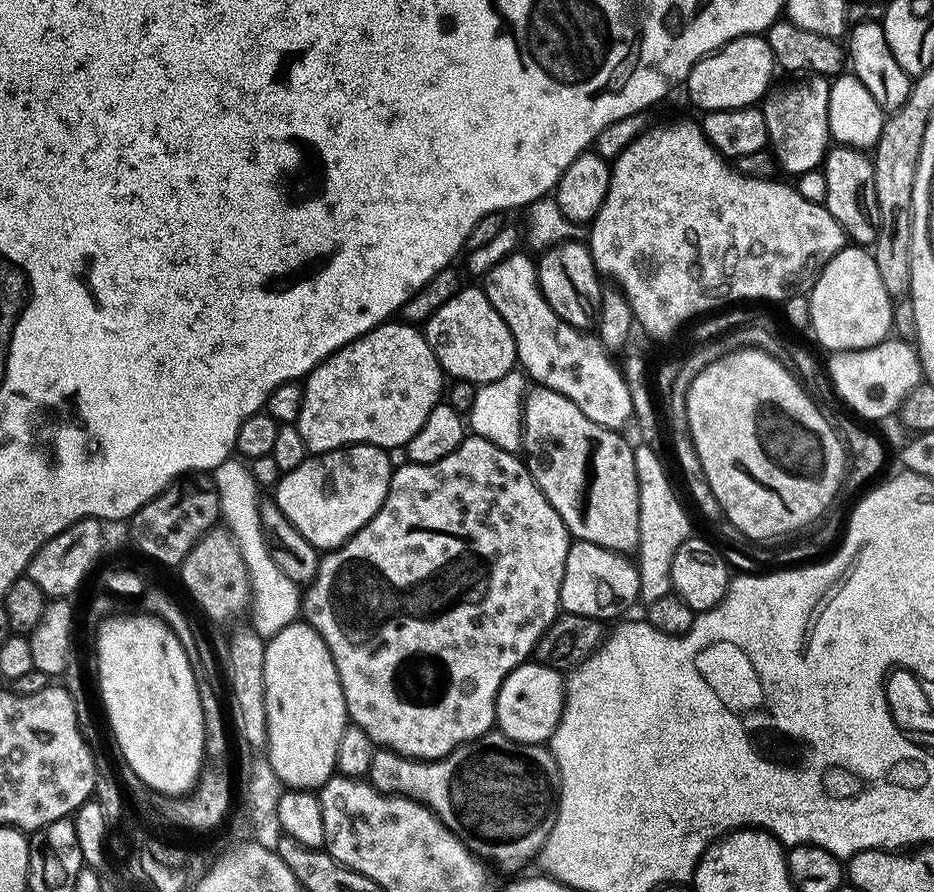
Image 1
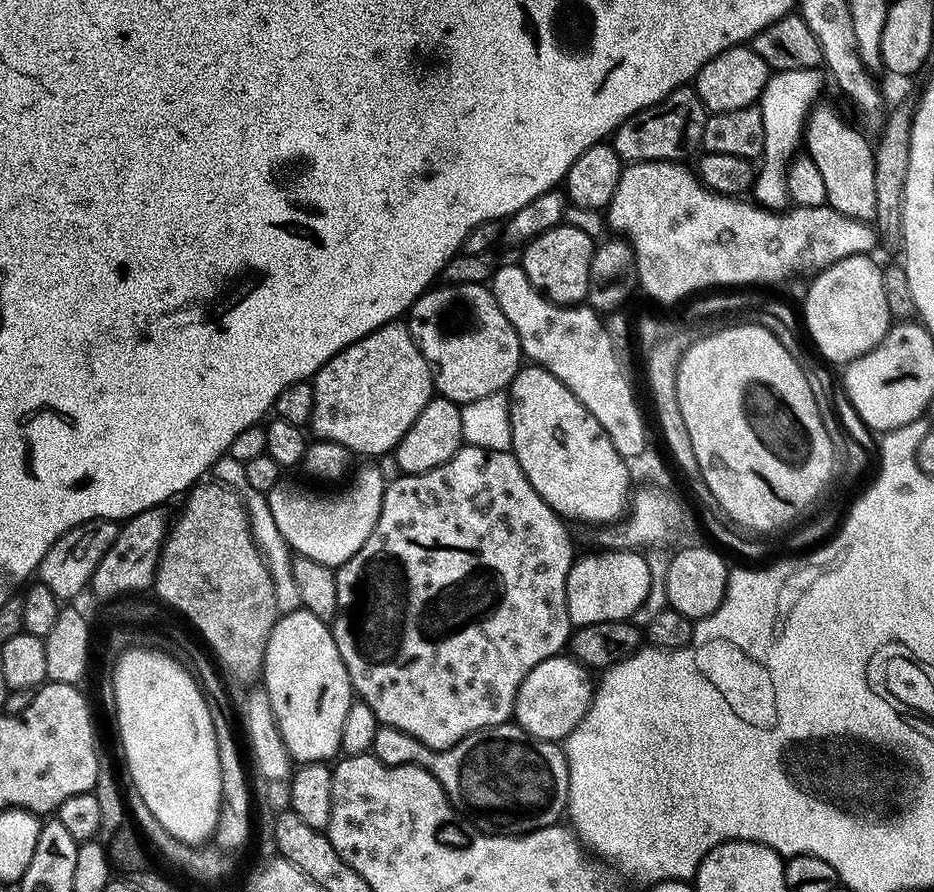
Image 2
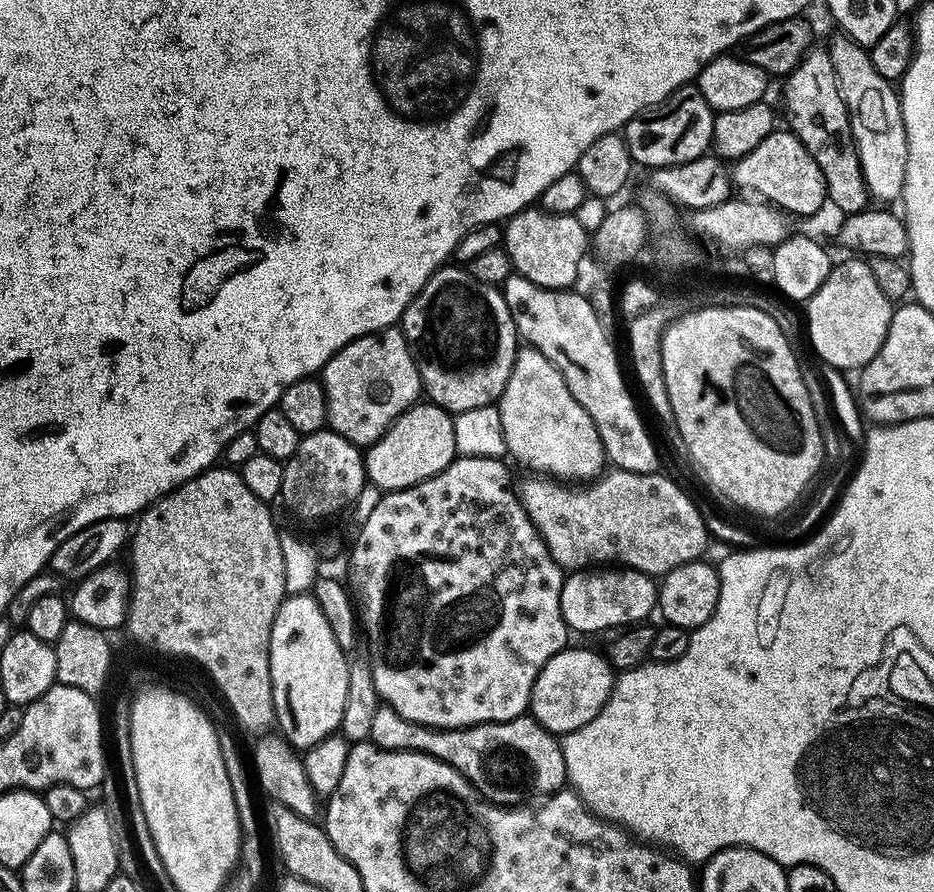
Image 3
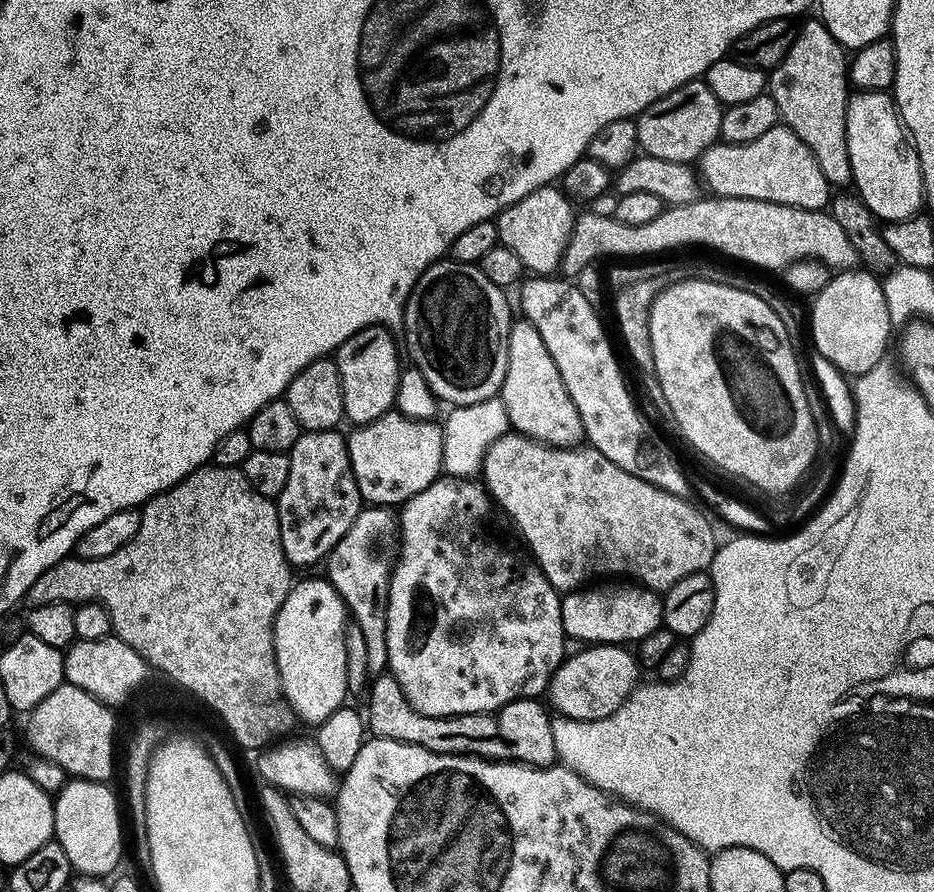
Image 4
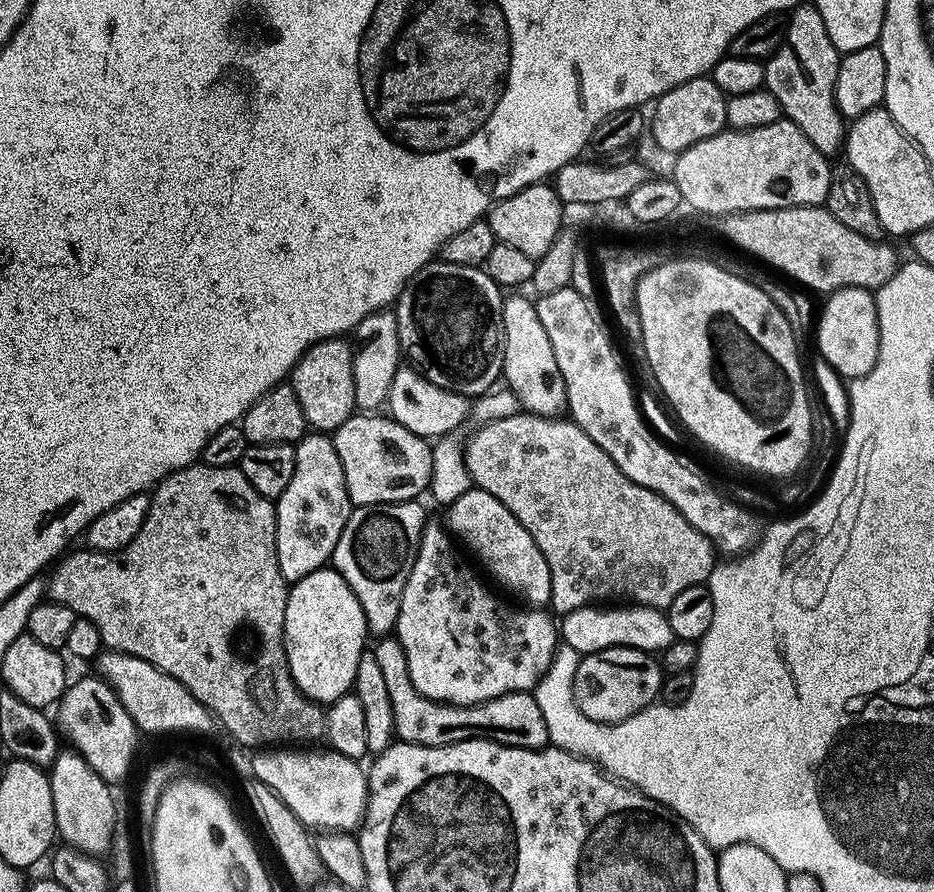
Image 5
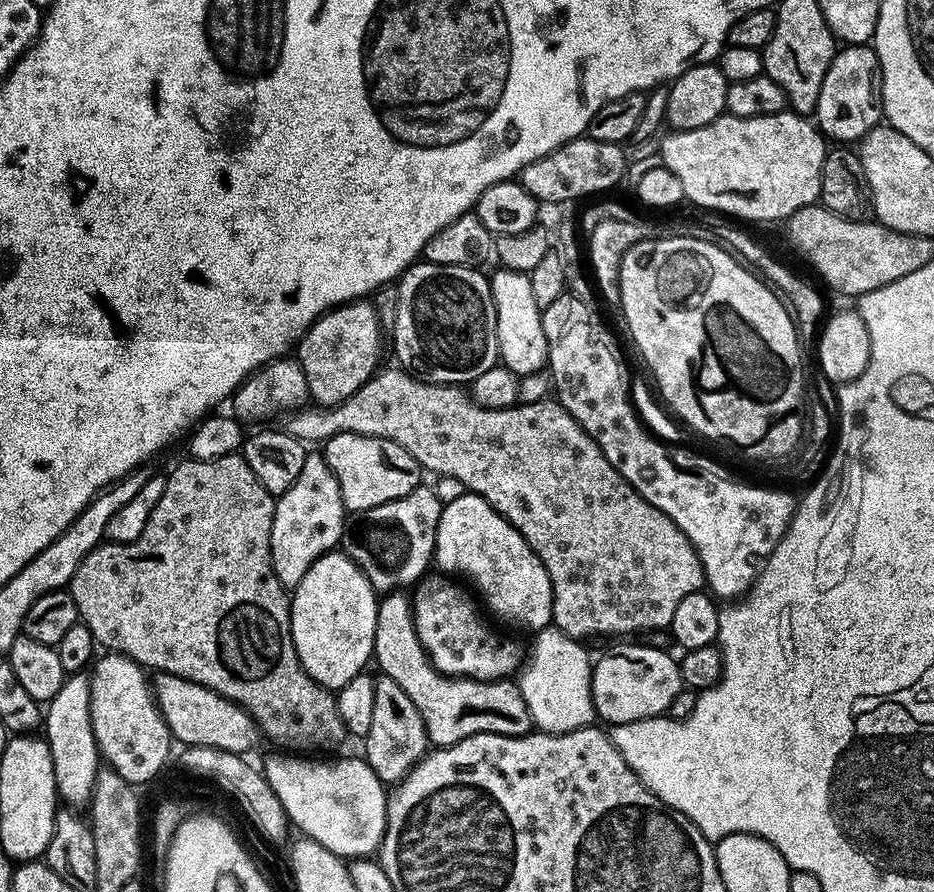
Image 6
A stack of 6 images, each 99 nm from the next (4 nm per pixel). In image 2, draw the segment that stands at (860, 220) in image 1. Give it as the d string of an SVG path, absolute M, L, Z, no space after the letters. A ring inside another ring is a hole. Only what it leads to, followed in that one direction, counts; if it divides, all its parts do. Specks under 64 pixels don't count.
M817 103L809 113L802 144L806 155L822 173L822 182L826 182L826 203L855 220L875 221L878 194L874 190L876 154L873 141L868 141L859 127L847 124L838 109L824 103Z

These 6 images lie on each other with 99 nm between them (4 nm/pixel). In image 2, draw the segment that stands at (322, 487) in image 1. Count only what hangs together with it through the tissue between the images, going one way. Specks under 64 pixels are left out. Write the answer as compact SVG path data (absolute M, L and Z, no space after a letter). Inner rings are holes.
M364 468L341 492L333 496L319 496L304 488L279 482L266 495L270 514L274 514L274 526L278 526L280 539L293 549L295 555L305 556L333 570L340 567L370 538L382 510L382 498L386 479L376 468Z

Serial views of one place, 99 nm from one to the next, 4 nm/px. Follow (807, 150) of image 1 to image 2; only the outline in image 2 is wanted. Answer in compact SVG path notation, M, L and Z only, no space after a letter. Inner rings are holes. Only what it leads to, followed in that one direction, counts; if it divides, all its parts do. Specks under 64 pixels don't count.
M817 68L773 71L769 75L756 103L762 114L763 154L758 164L752 196L761 208L781 213L789 207L791 196L788 188L788 170L799 153L808 115L821 99L824 80L826 84L825 75Z

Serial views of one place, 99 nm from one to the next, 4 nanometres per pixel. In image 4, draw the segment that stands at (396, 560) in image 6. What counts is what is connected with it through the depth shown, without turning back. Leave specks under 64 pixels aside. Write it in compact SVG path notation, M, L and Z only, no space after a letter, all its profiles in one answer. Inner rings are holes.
M388 506L365 507L354 518L350 530L333 546L332 551L326 557L328 572L326 578L338 590L338 594L344 600L344 606L350 613L351 623L362 630L362 638L366 638L366 651L370 673L380 674L388 667L388 651L386 650L386 606L388 605L388 587L392 570L398 555L398 516Z

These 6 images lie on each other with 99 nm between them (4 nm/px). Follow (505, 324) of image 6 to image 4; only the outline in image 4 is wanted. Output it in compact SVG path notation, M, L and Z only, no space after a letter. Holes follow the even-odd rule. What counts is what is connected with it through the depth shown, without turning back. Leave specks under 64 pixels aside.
M517 319L508 339L508 369L498 398L506 406L509 425L519 435L528 436L553 448L571 448L585 439L584 423L562 382L562 374L542 342L542 334L530 321Z

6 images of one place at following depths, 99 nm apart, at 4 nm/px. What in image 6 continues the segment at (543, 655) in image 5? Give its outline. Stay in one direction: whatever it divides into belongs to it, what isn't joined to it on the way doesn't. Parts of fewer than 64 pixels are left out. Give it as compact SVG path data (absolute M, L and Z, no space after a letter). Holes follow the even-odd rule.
M444 574L435 575L421 579L415 585L416 593L413 591L410 596L416 633L432 665L445 676L462 676L470 680L503 680L511 677L522 664L519 646L499 636L480 617L481 605L476 605L455 584L455 579Z

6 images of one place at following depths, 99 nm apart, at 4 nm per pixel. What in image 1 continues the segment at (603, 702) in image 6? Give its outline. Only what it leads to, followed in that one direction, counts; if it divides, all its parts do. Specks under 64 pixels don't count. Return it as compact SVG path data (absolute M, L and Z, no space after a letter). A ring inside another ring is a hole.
M525 662L518 665L502 682L496 699L495 727L506 738L519 744L544 744L551 741L562 718L566 680L548 665Z

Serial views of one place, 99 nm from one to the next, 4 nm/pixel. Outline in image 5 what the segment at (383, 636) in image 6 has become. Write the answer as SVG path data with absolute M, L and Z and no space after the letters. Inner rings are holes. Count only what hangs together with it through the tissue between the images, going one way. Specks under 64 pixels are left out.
M380 638L375 641L374 651L378 658L378 667L382 669L382 678L386 681L386 691L390 694L390 706L394 714L394 736L405 744L421 744L437 748L440 744L456 744L460 740L483 738L499 744L508 744L511 748L542 748L548 744L546 718L542 718L542 710L538 710L538 702L532 692L508 692L485 704L439 704L437 700L426 698L414 690L414 682L410 682L410 670L406 666L406 654L402 646L394 638Z

